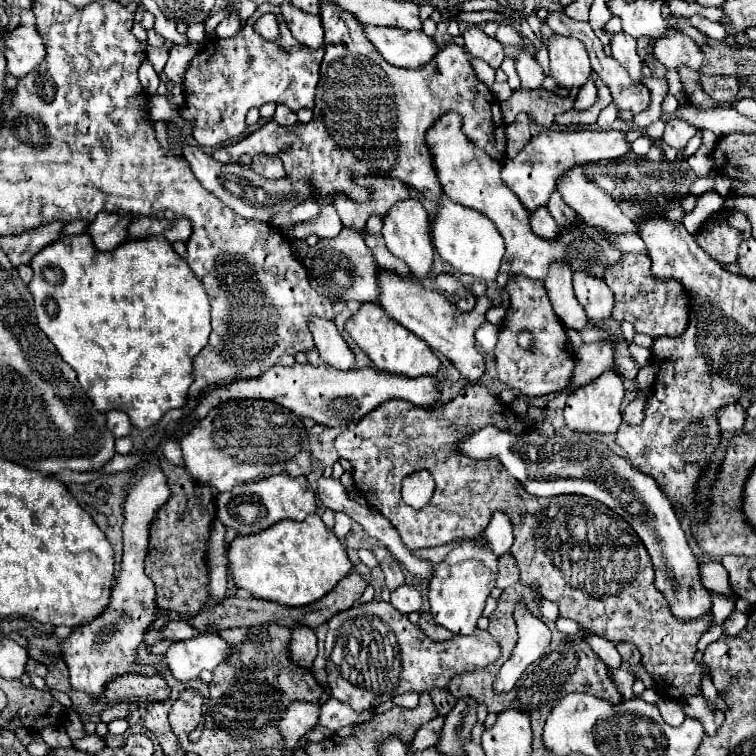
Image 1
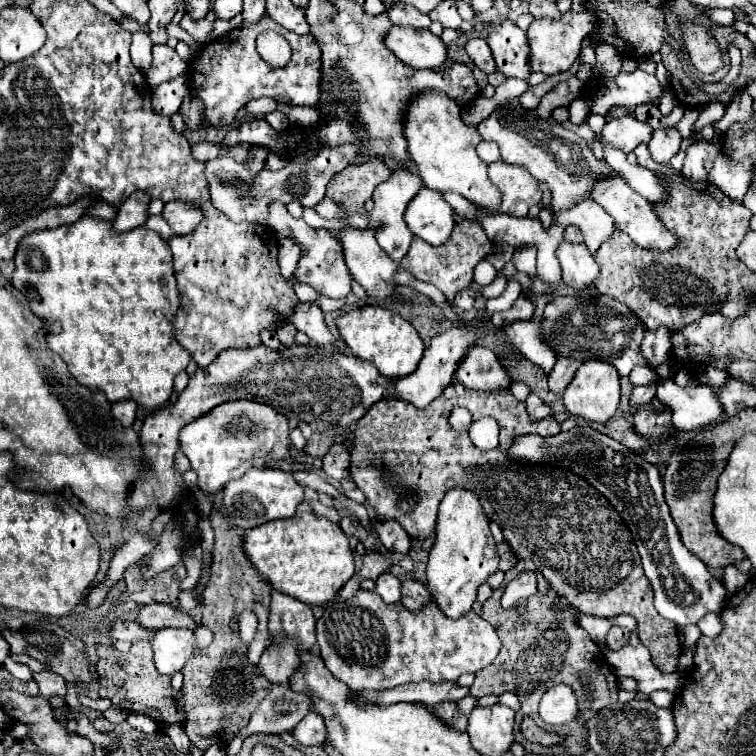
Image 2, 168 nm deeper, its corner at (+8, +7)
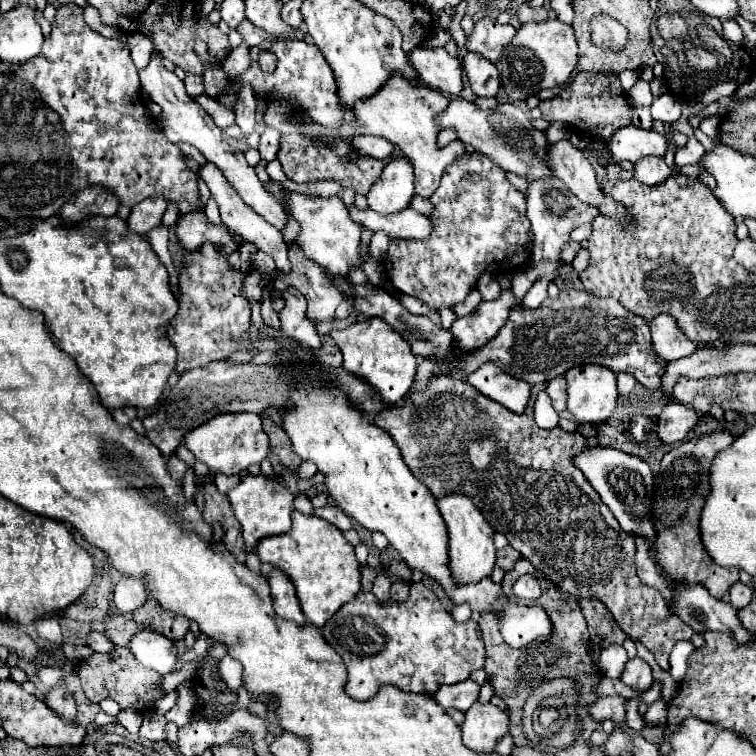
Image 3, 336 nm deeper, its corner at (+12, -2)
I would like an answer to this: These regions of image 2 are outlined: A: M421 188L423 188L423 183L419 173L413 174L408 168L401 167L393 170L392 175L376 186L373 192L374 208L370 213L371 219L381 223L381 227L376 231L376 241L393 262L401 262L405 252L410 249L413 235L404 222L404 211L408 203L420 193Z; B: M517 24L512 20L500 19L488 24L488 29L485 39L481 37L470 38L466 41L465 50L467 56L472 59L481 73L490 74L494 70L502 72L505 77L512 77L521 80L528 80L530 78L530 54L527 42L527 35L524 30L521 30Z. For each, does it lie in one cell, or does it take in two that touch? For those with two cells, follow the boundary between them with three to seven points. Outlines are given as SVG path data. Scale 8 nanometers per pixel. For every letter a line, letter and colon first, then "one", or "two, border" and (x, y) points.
A: one
B: two, border (485, 39), (484, 41), (491, 51), (496, 69)

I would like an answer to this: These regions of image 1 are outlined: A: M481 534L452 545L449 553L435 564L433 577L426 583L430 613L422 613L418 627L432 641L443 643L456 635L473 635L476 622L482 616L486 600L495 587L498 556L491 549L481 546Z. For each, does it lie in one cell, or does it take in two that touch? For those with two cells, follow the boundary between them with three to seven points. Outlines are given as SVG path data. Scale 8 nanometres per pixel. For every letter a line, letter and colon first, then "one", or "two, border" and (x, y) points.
A: two, border (430, 612), (433, 620), (452, 634)

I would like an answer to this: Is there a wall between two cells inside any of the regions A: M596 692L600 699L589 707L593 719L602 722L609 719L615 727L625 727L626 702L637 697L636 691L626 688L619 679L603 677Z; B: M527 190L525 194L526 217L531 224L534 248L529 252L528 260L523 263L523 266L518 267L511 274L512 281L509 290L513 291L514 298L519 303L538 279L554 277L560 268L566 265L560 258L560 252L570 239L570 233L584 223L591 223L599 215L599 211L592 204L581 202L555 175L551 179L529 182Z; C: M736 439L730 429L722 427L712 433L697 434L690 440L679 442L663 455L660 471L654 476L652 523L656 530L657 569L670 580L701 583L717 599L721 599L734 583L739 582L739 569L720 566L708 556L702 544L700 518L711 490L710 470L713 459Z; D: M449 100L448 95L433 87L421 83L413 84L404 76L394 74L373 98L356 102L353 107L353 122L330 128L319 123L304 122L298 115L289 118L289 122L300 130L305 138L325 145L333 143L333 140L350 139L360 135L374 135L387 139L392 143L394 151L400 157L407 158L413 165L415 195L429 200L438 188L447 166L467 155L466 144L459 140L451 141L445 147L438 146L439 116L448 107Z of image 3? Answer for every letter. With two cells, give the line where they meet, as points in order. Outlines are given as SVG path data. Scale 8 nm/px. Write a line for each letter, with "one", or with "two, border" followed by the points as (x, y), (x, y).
A: two, border (600, 696), (617, 693), (627, 699)
B: one
C: one
D: one

